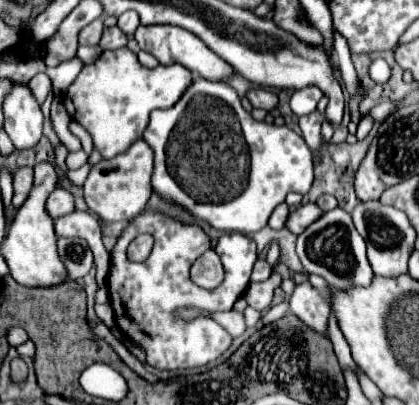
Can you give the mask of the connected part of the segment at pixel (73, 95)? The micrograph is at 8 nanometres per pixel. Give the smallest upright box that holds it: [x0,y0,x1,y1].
[65,48,193,158]

